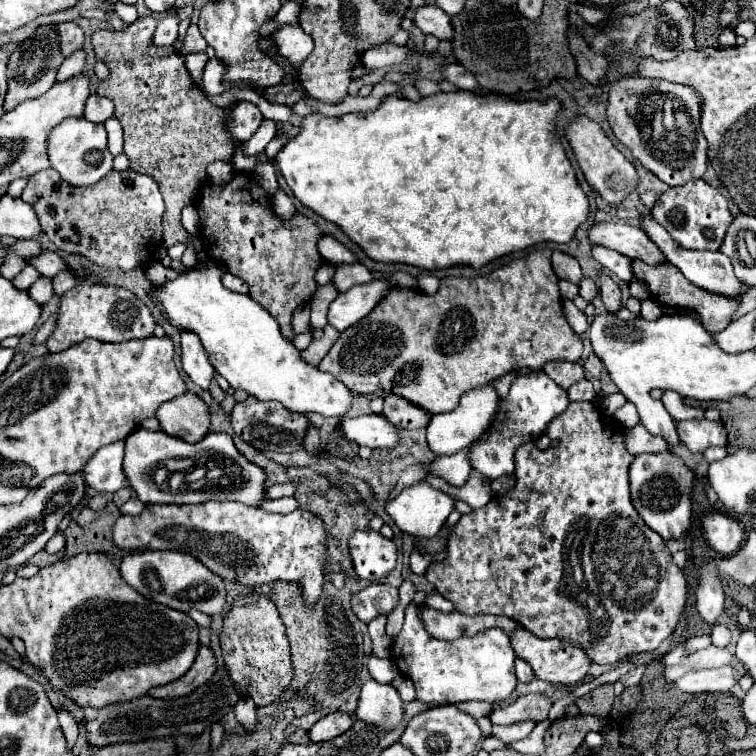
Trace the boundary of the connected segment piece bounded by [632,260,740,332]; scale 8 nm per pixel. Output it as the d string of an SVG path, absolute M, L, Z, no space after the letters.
M632 260L632 272L636 278L640 278L650 294L652 294L652 300L658 302L660 306L670 306L670 308L688 308L688 310L694 310L696 314L702 316L704 320L704 326L706 330L710 332L720 332L724 330L728 324L730 324L730 316L738 310L738 302L734 298L726 298L726 296L718 296L718 294L712 294L708 290L702 290L698 286L694 286L692 282L688 282L680 270L676 270L670 262L662 262L662 266L650 266L642 260Z

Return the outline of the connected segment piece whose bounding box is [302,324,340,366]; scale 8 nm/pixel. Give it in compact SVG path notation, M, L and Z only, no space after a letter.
M327 324L324 327L324 334L318 340L312 340L310 346L302 352L302 360L306 360L312 366L318 366L320 360L328 354L328 350L332 348L334 340L337 340L340 333L331 325Z

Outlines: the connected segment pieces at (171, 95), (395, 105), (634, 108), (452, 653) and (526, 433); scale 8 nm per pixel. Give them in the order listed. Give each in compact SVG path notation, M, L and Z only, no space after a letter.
M148 16L148 18L138 18L136 22L132 22L128 28L120 32L96 30L92 34L96 58L102 60L110 68L110 78L102 80L96 92L100 96L112 98L112 102L116 104L116 118L120 120L124 128L124 154L130 160L130 168L140 174L152 176L160 186L160 192L166 202L166 212L164 212L164 222L162 222L164 246L168 248L178 242L184 242L184 244L194 242L194 248L200 250L202 244L196 240L196 236L188 234L182 228L180 212L184 206L192 204L198 188L206 182L206 166L214 160L230 160L236 142L226 134L226 124L224 124L226 110L214 106L210 100L204 98L204 94L200 92L200 88L194 84L194 80L190 78L186 70L184 56L178 54L172 46L168 48L152 46L150 40L156 30L156 24L158 20Z
M440 92L428 98L422 98L420 102L388 96L386 102L382 102L380 108L372 112L362 114L346 114L338 118L326 118L324 114L312 112L302 118L300 132L286 142L286 146L278 152L276 162L282 170L284 180L288 182L292 194L312 212L322 216L328 222L334 222L342 228L342 232L358 244L364 254L376 262L386 264L410 264L422 270L442 270L450 266L470 266L480 270L482 266L490 264L496 258L502 258L506 254L530 248L540 242L556 242L564 244L572 240L576 228L588 218L588 198L582 192L582 188L576 182L576 172L566 158L566 152L560 144L560 140L554 136L552 122L556 120L556 114L560 110L560 102L556 98L552 100L524 100L516 102L498 94L492 96L476 96L474 92Z
M636 74L604 82L602 86L608 90L608 122L614 136L644 168L672 188L704 176L708 156L706 138L700 130L700 98L696 90L682 84L640 78Z
M416 604L406 608L406 620L402 632L394 638L392 644L392 662L398 670L414 682L418 700L430 704L454 704L454 702L500 702L506 700L518 680L514 674L514 652L510 638L502 634L500 628L490 628L476 636L466 636L460 640L436 640L432 638L422 620Z
M530 370L522 372L516 376L516 380L510 386L510 396L506 400L500 400L500 416L502 422L496 422L490 426L488 436L484 442L472 448L470 452L470 464L472 468L480 470L488 478L500 478L514 474L514 450L530 440L536 440L538 436L544 434L546 426L550 424L552 418L562 414L568 406L566 390L562 390L548 374L542 370Z

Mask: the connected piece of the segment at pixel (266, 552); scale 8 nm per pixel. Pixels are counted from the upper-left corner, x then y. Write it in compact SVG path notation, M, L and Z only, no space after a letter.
M202 502L202 504L154 504L154 506L146 506L146 510L138 516L132 516L132 514L126 514L126 516L120 516L114 524L114 542L124 548L124 550L178 550L178 552L188 552L192 556L196 556L202 564L206 564L210 570L214 570L214 574L226 578L226 580L240 580L244 586L260 586L260 584L266 584L266 582L276 582L276 580L288 580L288 582L298 582L304 586L304 598L306 602L312 606L320 594L322 594L322 588L324 588L324 582L326 582L326 574L322 570L322 562L326 560L326 530L324 530L324 524L320 518L312 516L310 512L298 508L290 514L270 514L270 512L264 512L260 508L254 508L254 506L242 506L240 502Z

